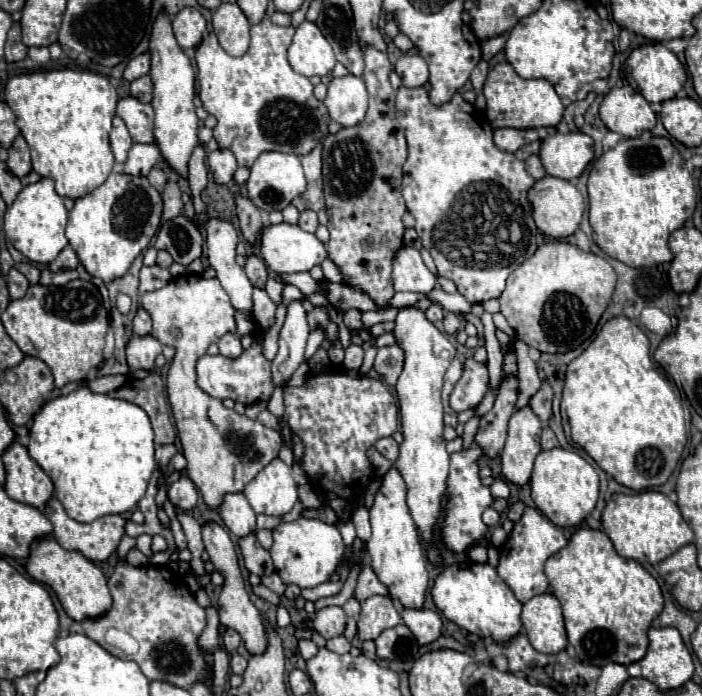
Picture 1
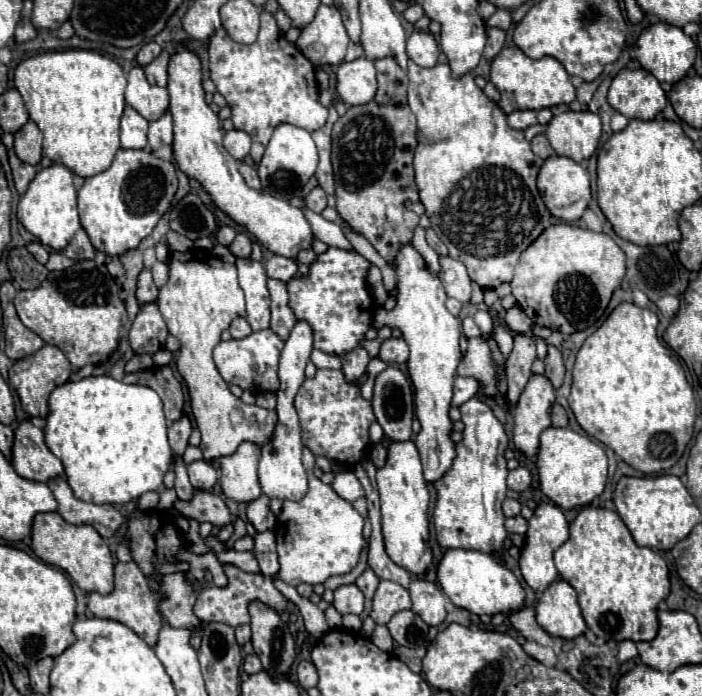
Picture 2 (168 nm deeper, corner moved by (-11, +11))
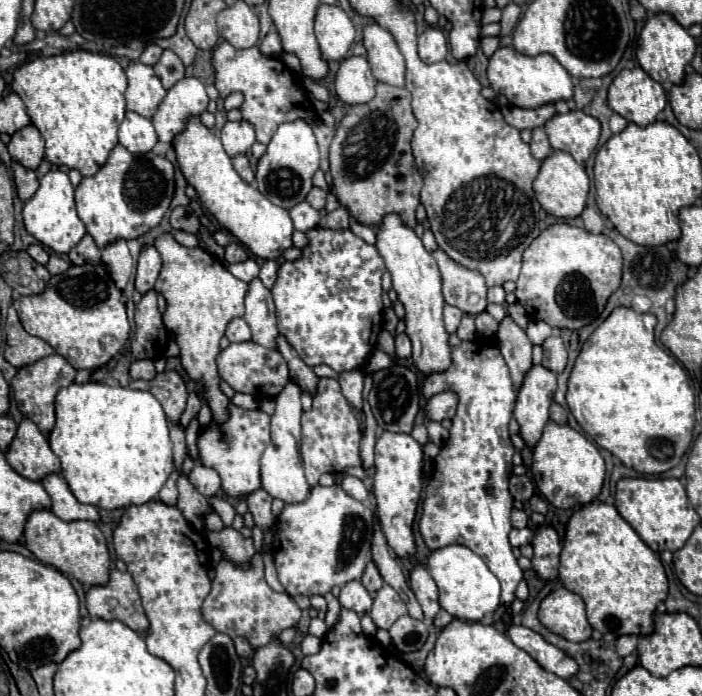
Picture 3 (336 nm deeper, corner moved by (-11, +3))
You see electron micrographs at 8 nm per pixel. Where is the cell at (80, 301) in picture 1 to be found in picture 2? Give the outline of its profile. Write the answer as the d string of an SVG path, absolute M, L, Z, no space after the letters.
M79 261L67 271L49 273L43 285L31 291L19 291L13 303L23 325L45 343L59 347L75 369L87 363L106 362L119 343L125 305L119 299L115 279L105 265L97 265L95 261Z

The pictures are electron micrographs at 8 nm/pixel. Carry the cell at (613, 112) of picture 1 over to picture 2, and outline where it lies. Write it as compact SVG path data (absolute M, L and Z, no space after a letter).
M621 69L609 87L607 99L609 99L609 105L621 115L625 115L627 119L643 119L643 121L653 119L659 111L665 109L665 103L667 103L665 91L661 89L659 81L645 69Z

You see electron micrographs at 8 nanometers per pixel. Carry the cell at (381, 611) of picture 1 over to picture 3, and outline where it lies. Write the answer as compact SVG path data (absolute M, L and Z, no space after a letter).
M383 585L377 593L375 593L375 603L371 607L371 617L373 623L379 629L389 629L399 617L403 617L407 613L407 605L405 601L399 597L399 593L391 587L391 585Z

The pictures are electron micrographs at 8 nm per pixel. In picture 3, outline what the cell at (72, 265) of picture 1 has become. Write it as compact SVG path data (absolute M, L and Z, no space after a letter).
M85 235L71 251L69 259L73 265L83 265L83 263L99 263L101 261L101 249L95 245L91 235Z

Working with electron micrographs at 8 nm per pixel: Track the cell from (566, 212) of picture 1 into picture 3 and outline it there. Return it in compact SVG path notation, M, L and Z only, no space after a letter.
M553 151L539 169L537 179L533 181L533 191L537 201L541 203L541 207L561 219L571 219L581 215L581 211L585 209L585 201L587 201L587 193L589 193L589 177L585 173L585 167L579 165L569 153L563 151Z

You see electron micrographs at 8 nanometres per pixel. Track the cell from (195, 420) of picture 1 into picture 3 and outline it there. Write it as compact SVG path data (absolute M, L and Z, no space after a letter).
M163 233L155 239L155 249L163 257L163 269L155 283L155 291L167 299L167 311L163 313L163 323L167 329L175 331L177 345L181 349L181 365L193 381L203 383L205 399L213 411L215 421L227 419L229 399L219 389L219 375L215 359L219 355L219 341L225 335L225 327L231 319L245 313L243 299L249 285L233 277L225 265L207 253L203 247L183 247L175 241L171 233Z

